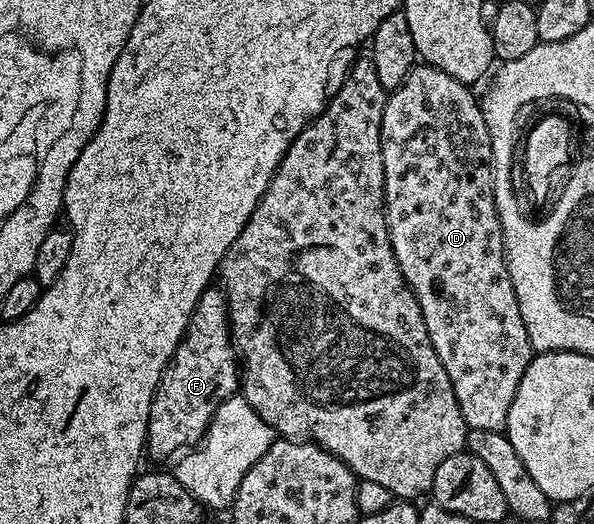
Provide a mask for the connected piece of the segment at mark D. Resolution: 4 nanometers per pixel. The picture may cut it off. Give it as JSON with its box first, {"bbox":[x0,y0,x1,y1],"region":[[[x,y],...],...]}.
{"bbox":[381,65,535,431],"region":[[[417,65],[394,91],[388,92],[381,122],[381,148],[385,170],[385,220],[389,226],[391,245],[395,249],[399,269],[419,301],[419,309],[423,313],[423,321],[427,325],[431,345],[435,345],[435,353],[439,353],[439,361],[443,361],[443,369],[447,369],[447,377],[451,377],[451,385],[455,389],[455,401],[459,401],[459,409],[465,418],[466,428],[505,431],[507,413],[511,409],[511,401],[515,401],[515,389],[519,389],[519,381],[523,381],[523,373],[535,352],[527,337],[527,325],[523,325],[523,317],[519,313],[515,285],[511,285],[505,260],[503,229],[499,225],[499,213],[495,209],[491,137],[487,133],[487,121],[481,112],[478,96],[473,96],[469,91],[472,90],[466,84],[451,77],[443,69]]]}

